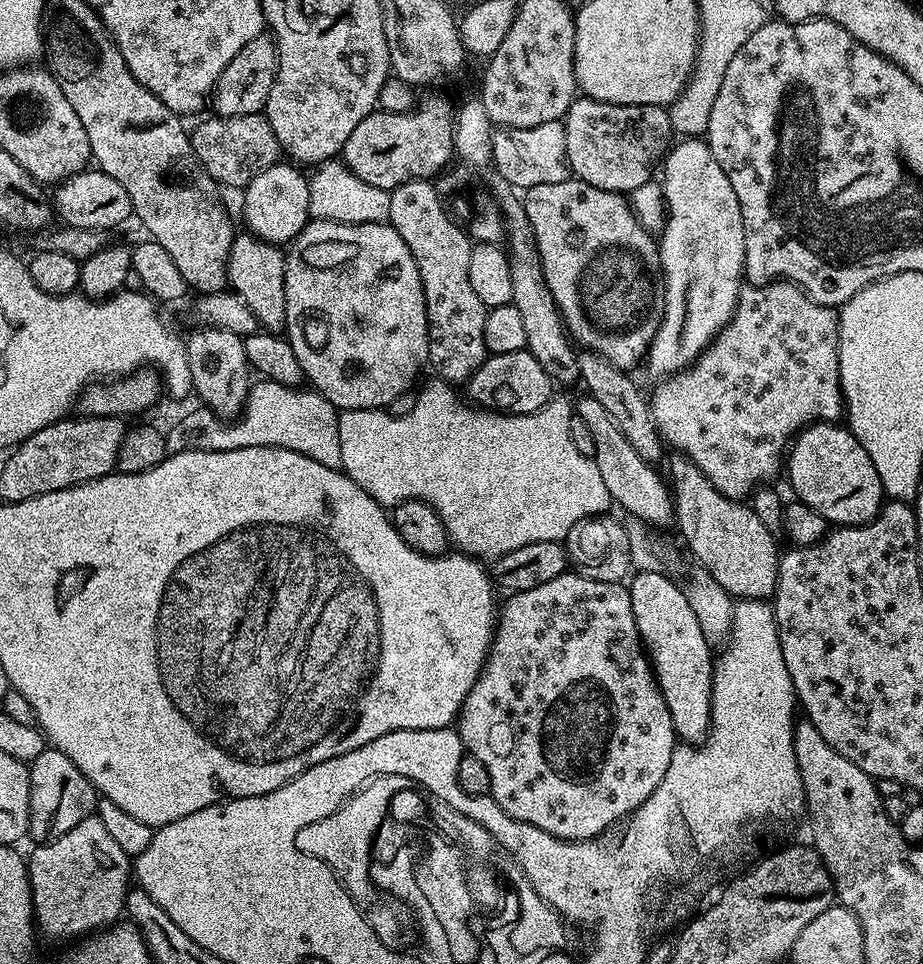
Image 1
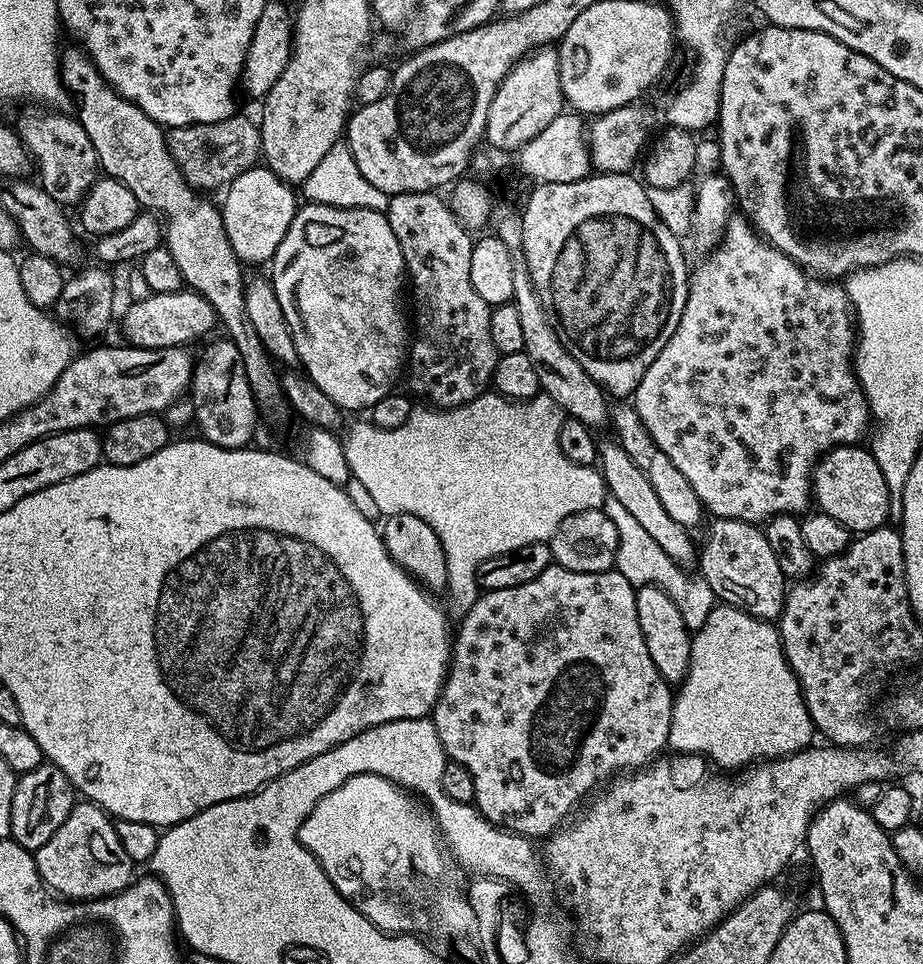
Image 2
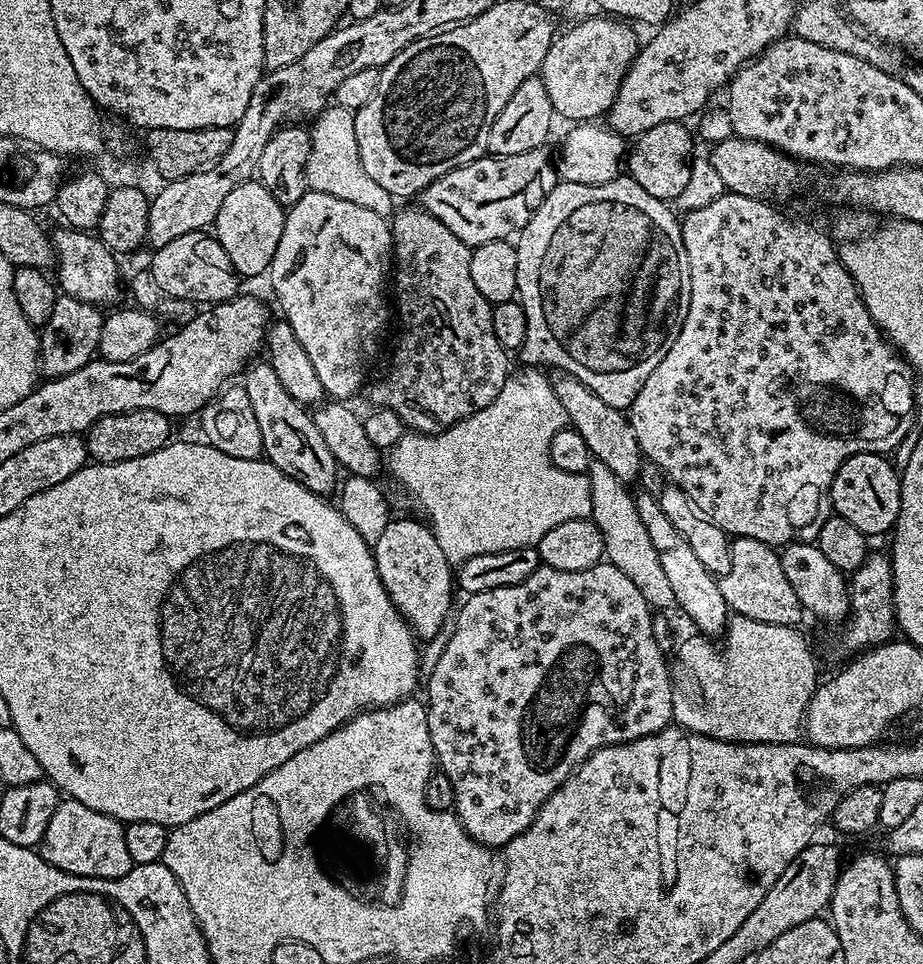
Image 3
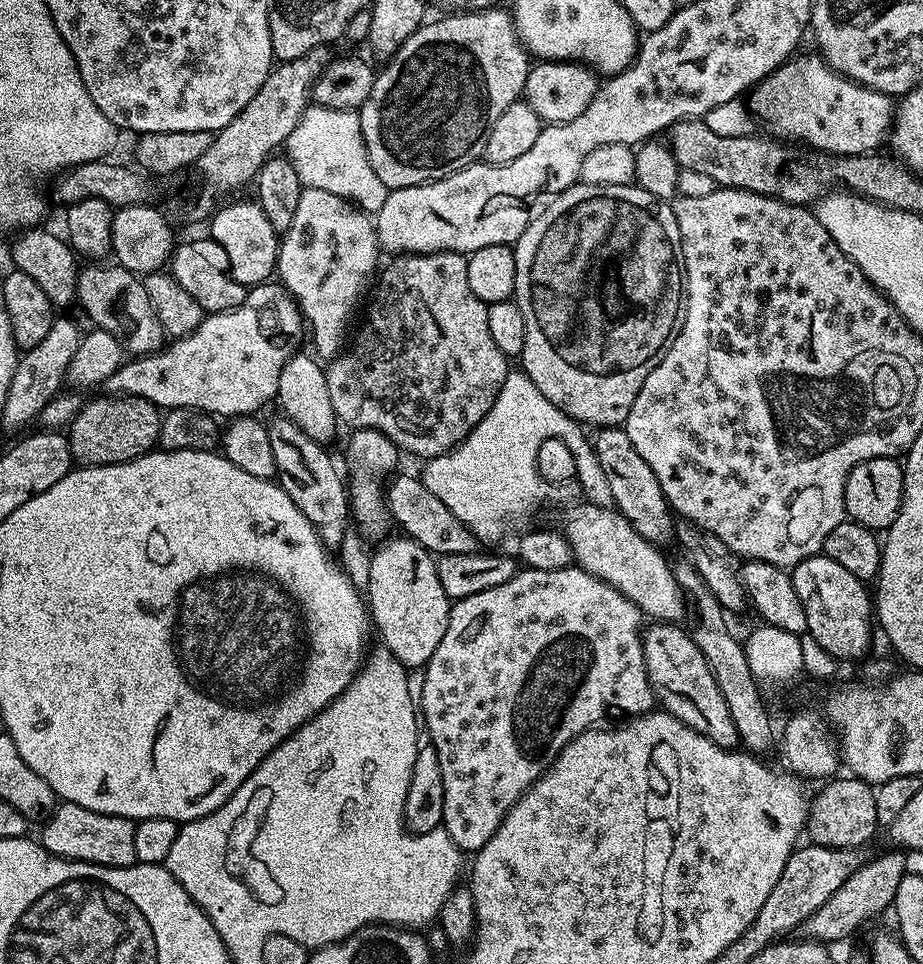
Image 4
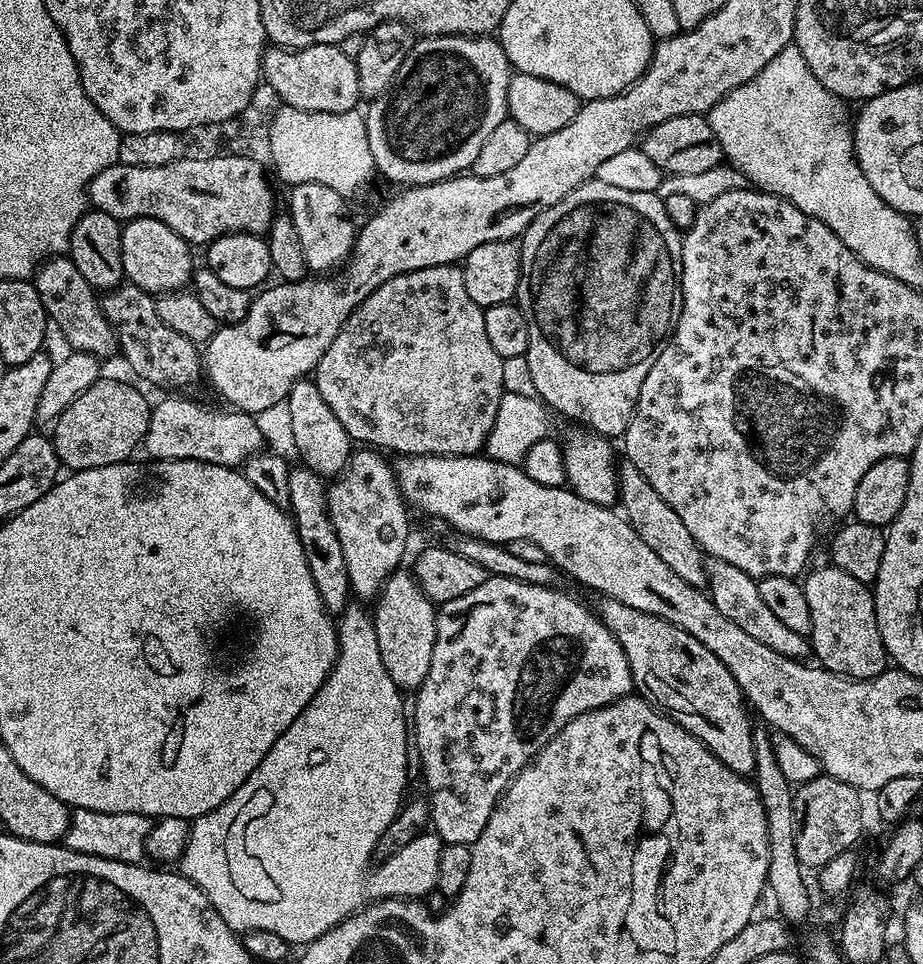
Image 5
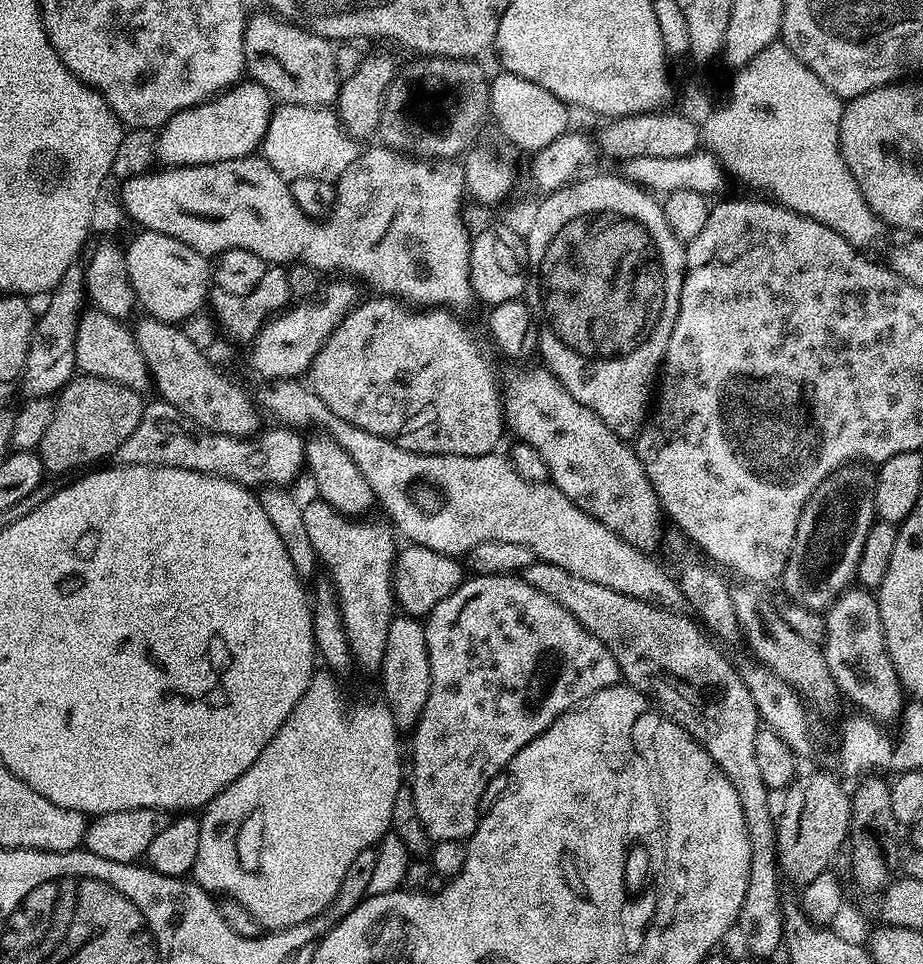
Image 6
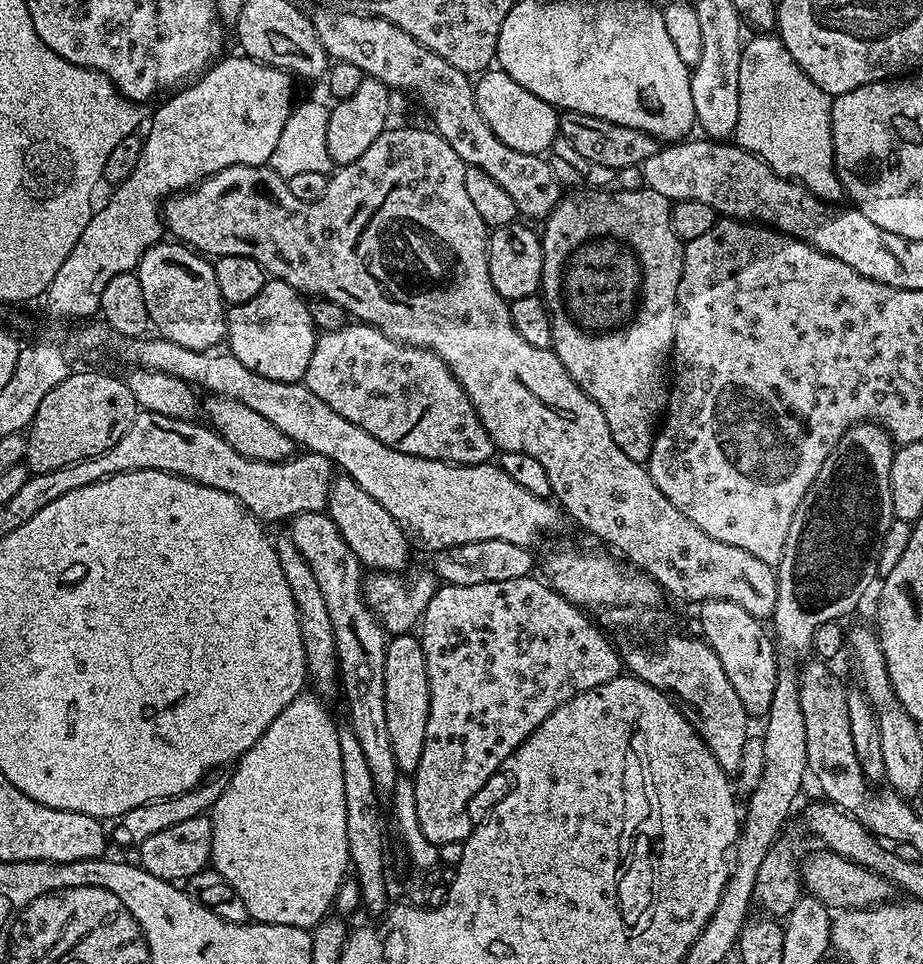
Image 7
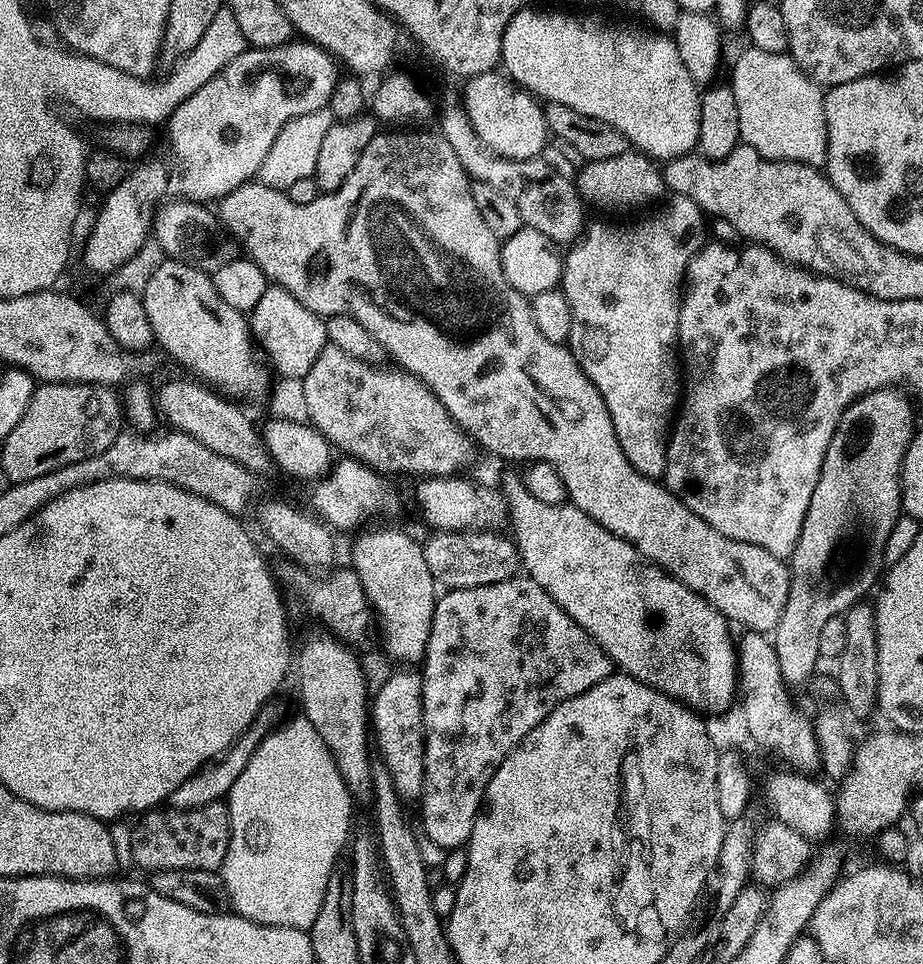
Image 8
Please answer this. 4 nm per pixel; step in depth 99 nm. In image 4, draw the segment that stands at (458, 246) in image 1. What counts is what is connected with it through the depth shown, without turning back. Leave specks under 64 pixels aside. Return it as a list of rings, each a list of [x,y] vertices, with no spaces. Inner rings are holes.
[[[418,252],[415,254],[400,254],[395,257],[393,264],[383,265],[378,279],[370,292],[372,305],[368,308],[368,317],[364,325],[351,337],[350,343],[341,351],[339,356],[333,356],[326,368],[326,386],[330,389],[330,402],[334,406],[334,414],[341,425],[349,424],[349,429],[380,428],[400,448],[401,453],[413,452],[416,456],[431,458],[445,456],[452,448],[456,448],[486,418],[490,406],[494,406],[494,398],[498,398],[498,390],[502,390],[502,382],[510,374],[509,357],[498,350],[494,338],[490,335],[490,325],[486,323],[488,305],[483,304],[470,290],[468,277],[468,256],[463,252]]]

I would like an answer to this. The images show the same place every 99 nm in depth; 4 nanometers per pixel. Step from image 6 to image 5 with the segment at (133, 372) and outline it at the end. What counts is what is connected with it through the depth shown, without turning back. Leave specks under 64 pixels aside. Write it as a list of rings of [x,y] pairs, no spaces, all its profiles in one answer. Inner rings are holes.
[[[61,254],[45,260],[34,274],[34,283],[43,308],[55,327],[57,324],[71,351],[90,353],[97,358],[105,358],[104,356],[115,353],[118,346],[116,336],[101,310],[101,299],[86,278],[79,273],[71,257]]]

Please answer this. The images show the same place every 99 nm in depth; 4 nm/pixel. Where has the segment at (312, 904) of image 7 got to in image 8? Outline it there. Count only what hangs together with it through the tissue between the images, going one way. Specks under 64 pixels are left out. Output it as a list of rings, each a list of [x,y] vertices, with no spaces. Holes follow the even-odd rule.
[[[296,714],[289,724],[281,723],[264,737],[250,762],[246,762],[246,770],[238,774],[238,782],[230,786],[226,803],[232,833],[222,875],[235,915],[245,916],[255,924],[311,929],[314,918],[318,918],[318,906],[322,906],[330,874],[338,867],[336,859],[343,848],[345,851],[353,831],[354,797],[326,742],[322,742],[318,730],[310,726],[303,714]]]

